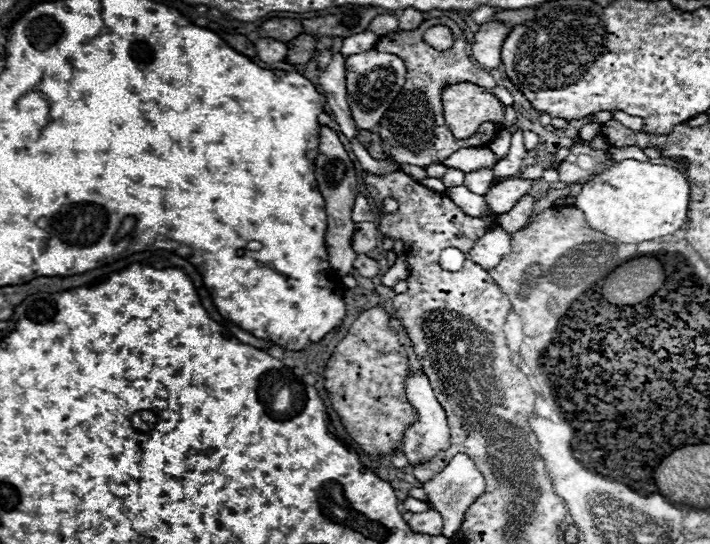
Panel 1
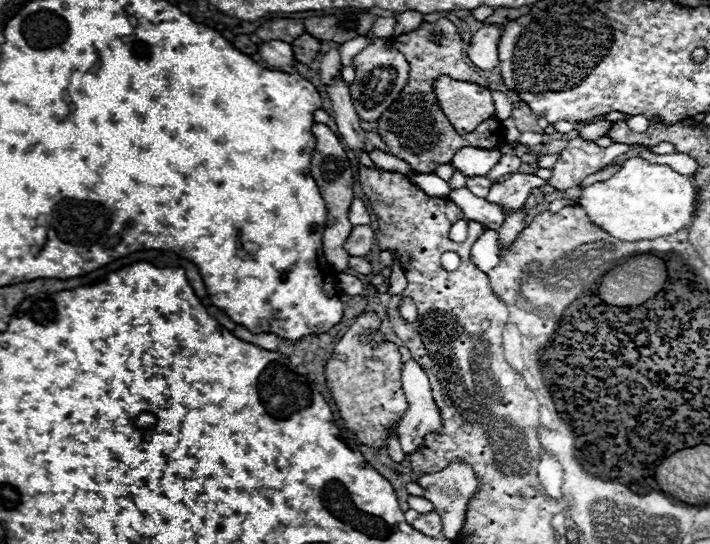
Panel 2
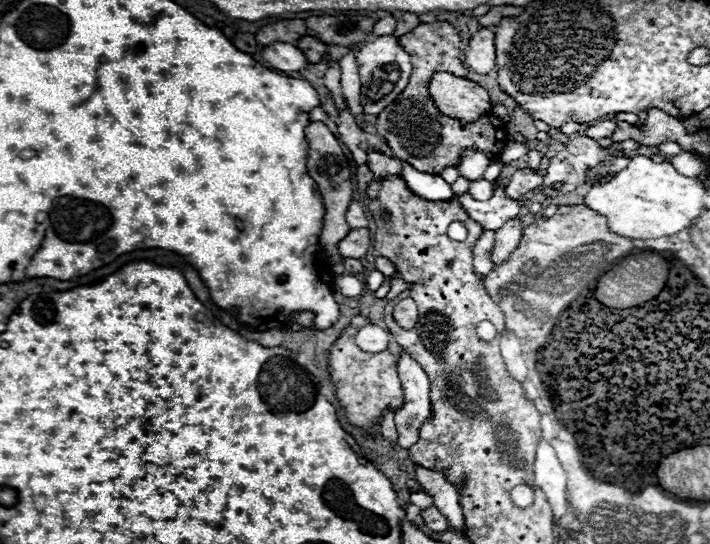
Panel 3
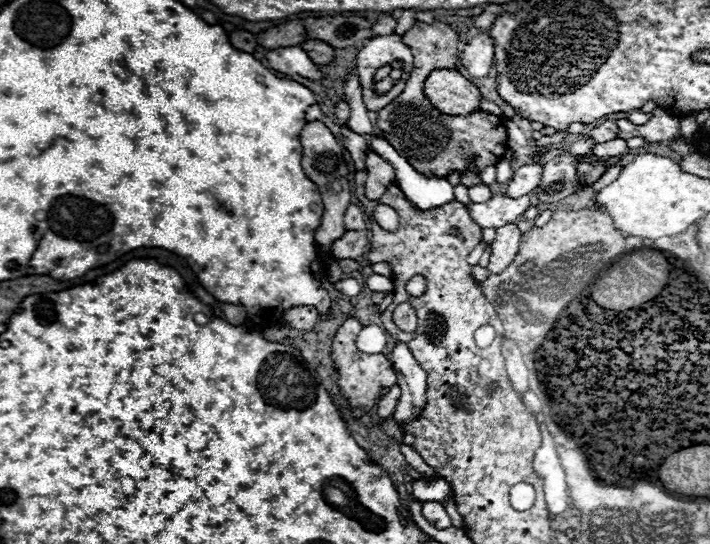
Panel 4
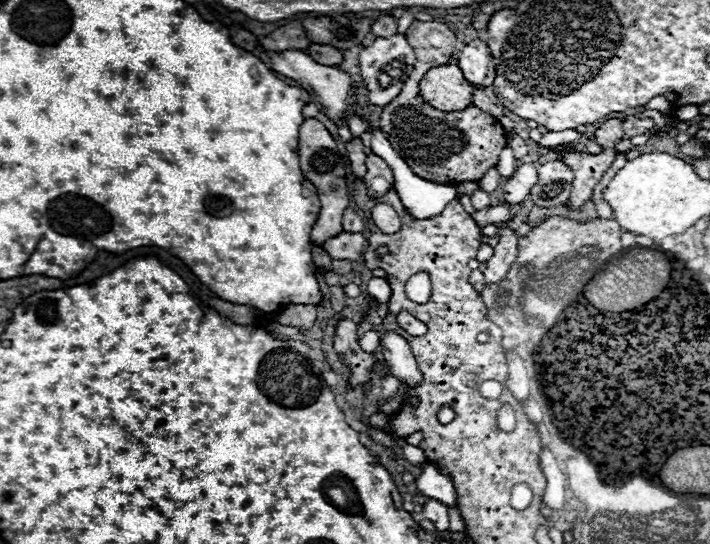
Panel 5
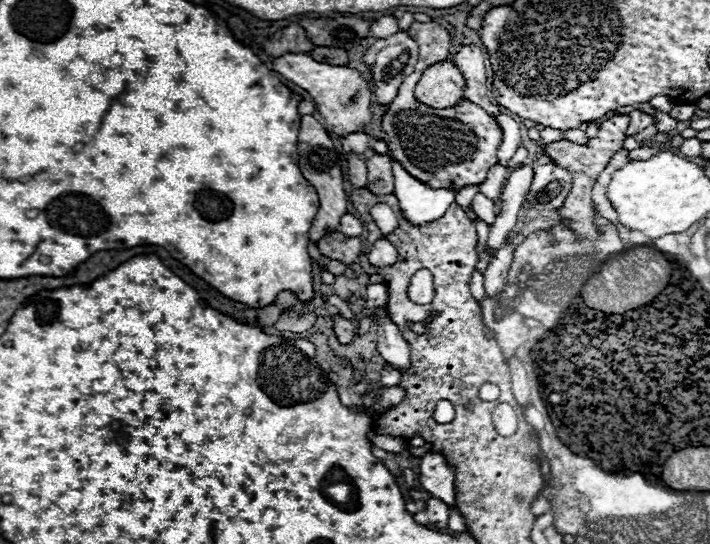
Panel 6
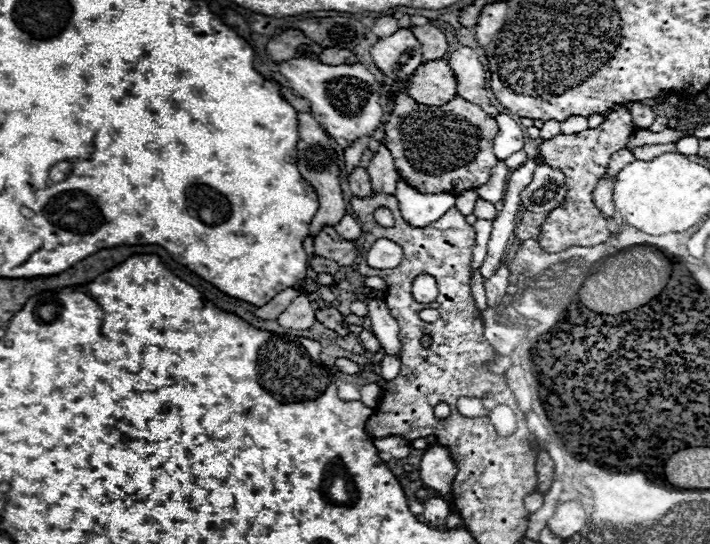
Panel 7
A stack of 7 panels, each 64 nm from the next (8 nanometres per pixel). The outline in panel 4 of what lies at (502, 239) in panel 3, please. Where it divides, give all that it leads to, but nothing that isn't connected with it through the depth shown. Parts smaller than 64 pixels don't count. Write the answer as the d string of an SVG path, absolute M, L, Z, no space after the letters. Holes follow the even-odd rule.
M514 222L496 230L496 240L490 246L492 248L490 264L488 264L490 274L500 274L514 260L514 256L518 252L520 238L522 238L522 232L518 230L518 226Z

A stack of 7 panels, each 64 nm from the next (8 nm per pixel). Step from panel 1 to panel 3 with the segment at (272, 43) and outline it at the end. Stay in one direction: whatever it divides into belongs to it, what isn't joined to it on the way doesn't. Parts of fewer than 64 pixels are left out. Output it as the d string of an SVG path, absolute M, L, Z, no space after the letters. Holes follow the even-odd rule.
M274 42L264 46L262 50L262 58L276 70L282 72L292 72L292 70L302 70L306 66L306 60L302 56L302 52L292 46L292 44L284 44L284 42Z

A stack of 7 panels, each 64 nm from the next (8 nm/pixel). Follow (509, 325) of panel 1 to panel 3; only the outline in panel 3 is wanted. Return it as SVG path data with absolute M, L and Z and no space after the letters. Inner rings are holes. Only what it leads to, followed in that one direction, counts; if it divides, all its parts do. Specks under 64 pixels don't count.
M504 330L500 336L500 346L502 346L502 356L504 356L504 362L510 370L510 374L514 374L514 378L518 378L518 382L524 382L528 370L524 366L522 348L520 348L520 340L516 338L516 334L510 330Z

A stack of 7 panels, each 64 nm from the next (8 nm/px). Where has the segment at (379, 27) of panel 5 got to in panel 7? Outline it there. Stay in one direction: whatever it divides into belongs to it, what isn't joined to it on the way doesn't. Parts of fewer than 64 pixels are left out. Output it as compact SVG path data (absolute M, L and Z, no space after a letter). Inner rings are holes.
M382 16L376 20L376 24L372 26L372 32L378 36L378 38L386 38L390 34L394 34L398 30L398 24L396 24L396 18L392 16Z

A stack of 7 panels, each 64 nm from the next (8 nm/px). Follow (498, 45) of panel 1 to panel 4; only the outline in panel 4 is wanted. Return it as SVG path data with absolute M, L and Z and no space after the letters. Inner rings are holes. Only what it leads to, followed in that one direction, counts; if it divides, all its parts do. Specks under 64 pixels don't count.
M484 32L474 36L466 48L460 54L460 62L462 66L474 76L474 78L482 78L488 76L490 68L494 66L494 44L492 38Z

